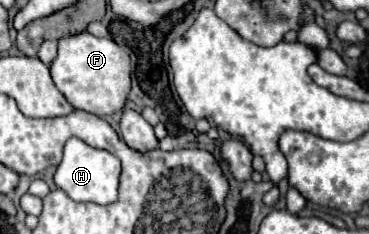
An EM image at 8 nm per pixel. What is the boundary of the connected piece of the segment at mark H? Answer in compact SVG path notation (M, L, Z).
M70 139L64 145L64 157L54 173L54 183L62 191L66 191L74 201L94 201L100 205L108 205L118 199L120 171L120 159L116 159L116 155L112 155L110 151L90 147L80 139Z

